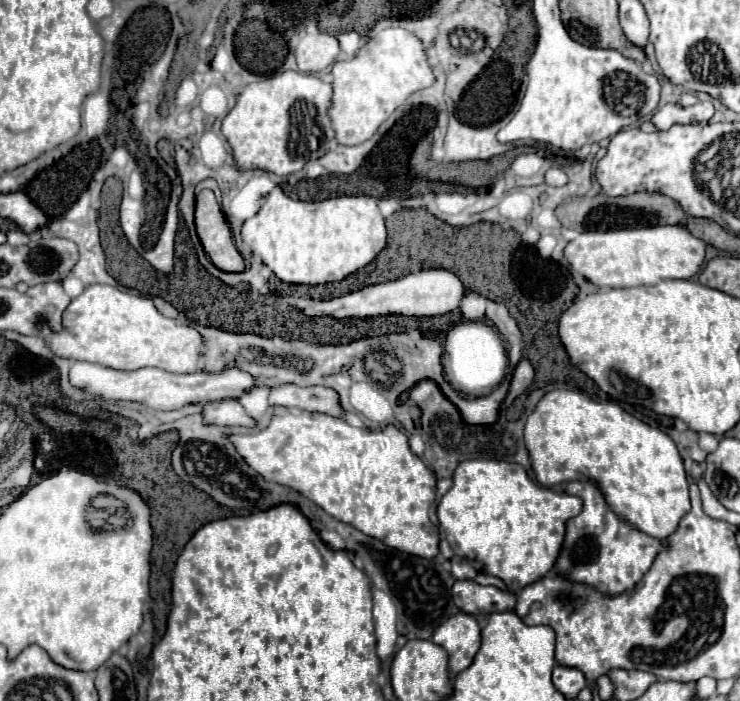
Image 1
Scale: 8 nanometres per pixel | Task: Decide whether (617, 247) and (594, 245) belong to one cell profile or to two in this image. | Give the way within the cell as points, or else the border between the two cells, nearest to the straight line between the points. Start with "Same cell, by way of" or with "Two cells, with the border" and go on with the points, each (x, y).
Same cell, by way of (598, 239)

